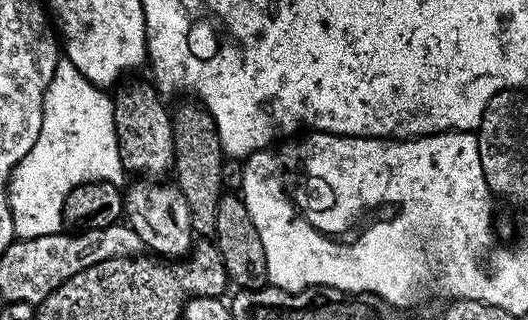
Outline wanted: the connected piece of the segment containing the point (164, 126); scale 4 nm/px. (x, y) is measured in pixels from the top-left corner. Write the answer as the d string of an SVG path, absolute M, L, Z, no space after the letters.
M133 80L122 81L112 95L119 156L130 175L157 180L173 169L173 116L170 107L161 103L162 95L152 81L129 81Z

